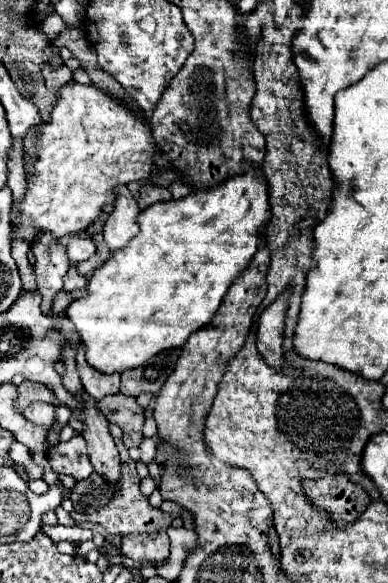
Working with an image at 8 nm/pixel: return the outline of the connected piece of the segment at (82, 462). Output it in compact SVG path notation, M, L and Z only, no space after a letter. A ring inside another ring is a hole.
M81 435L51 447L47 451L47 461L55 473L71 475L77 481L87 479L93 473L91 461L87 457L87 447Z

